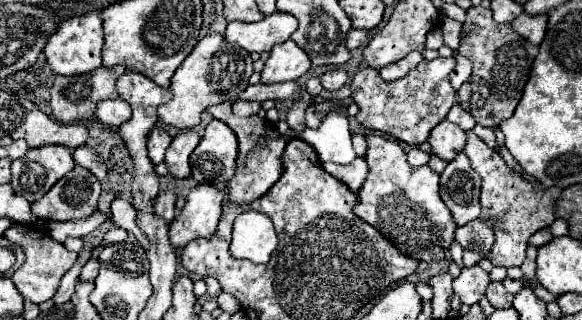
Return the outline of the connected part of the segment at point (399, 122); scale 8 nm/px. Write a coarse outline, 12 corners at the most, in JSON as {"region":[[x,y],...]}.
{"region":[[454,56],[350,82],[360,126],[410,146],[456,104]]}

